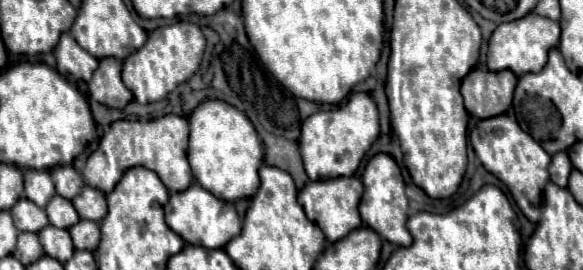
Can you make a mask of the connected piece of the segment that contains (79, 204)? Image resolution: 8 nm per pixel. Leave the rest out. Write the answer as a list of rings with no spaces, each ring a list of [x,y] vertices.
[[[84,186],[80,190],[80,194],[72,200],[72,204],[82,218],[100,222],[106,212],[106,194],[92,188],[92,186]]]

